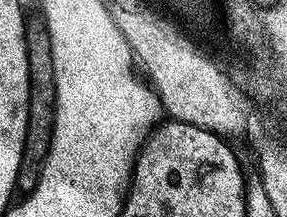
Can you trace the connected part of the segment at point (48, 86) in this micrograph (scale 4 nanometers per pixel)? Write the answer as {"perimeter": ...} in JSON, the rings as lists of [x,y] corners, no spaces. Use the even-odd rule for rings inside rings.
{"perimeter":[[[29,20],[24,27],[24,38],[28,48],[28,118],[16,188],[21,194],[27,195],[36,189],[36,184],[40,182],[40,173],[44,170],[44,164],[50,155],[50,143],[54,135],[56,118],[56,76],[54,75],[54,51],[50,47],[48,27],[43,20]]]}

